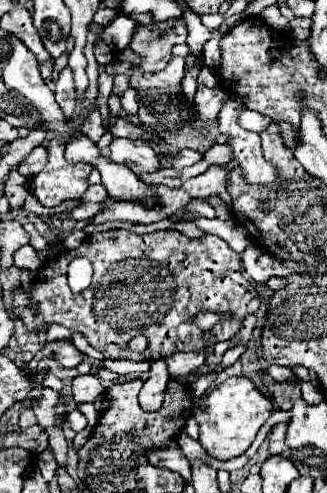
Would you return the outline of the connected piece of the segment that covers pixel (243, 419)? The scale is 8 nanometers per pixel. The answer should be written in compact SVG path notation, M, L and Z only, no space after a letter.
M233 376L207 392L205 406L193 410L193 418L199 422L199 442L211 458L231 460L241 456L255 440L259 428L273 412L273 402L265 398L255 384L245 376Z

